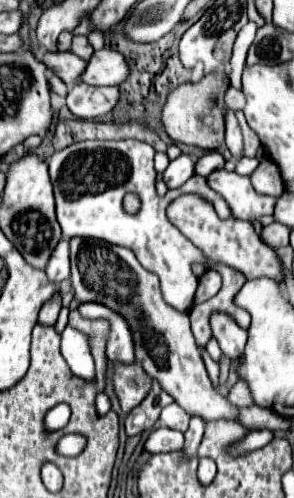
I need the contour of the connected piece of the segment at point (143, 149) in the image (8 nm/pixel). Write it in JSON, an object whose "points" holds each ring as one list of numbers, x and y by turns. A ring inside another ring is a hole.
{"points":[[141,140,75,142,75,144,71,144,71,146,67,146,67,148,59,150,59,152,55,152,55,154,51,156,49,168,51,168,53,190,55,190,55,202,57,202,57,220,59,220,59,224,61,224,63,234,69,236,69,238,73,238,73,236,81,236,81,238,99,238,99,240,105,240,105,242,111,242,111,244,125,246,125,248,133,250,135,256,137,256,137,260,139,260,149,272,153,272,153,274,159,276,159,280,161,280,161,290,163,290,163,300,165,300,169,306,173,306,175,310,180,312,189,312,190,309,193,310,193,308,195,308,195,314,191,314,191,330,193,330,193,336,195,336,195,340,197,340,197,346,205,348,207,342,213,338,211,322,209,322,213,312,223,312,223,314,231,316,231,318,235,320,235,324,237,324,239,328,243,328,243,330,249,328,249,322,251,322,249,314,233,302,235,296,237,296,237,292,239,292,239,290,243,288,243,284,247,282,247,278,245,278,239,270,235,270,235,268,231,268,231,266,225,266,225,264,221,264,221,262,211,262,209,258,205,258,205,254,201,254,201,252,197,250,197,246,193,246,193,244,167,220,165,208,167,208,167,204,169,204,173,198,177,198,179,194,183,194,183,192,195,192,195,194,205,196,209,202,213,202,215,212,217,212,217,216,219,216,221,220,229,220,229,218,233,218,233,214,231,214,231,208,227,206,227,202,221,198,221,194,217,194,215,190,209,188,207,178,197,176,197,174,195,174,191,180,187,180,181,188,167,190,165,196,159,196,157,190,155,190,155,168,153,168,153,158,155,158,155,150,153,150,147,142,141,142],[129,192,135,192,135,194,139,196,139,200,141,200,141,208,139,208,139,212,135,212,135,214,129,214,129,212,125,212,125,208,123,208,123,198,125,198,125,194,129,194],[195,262,203,264,205,268,213,268,213,270,217,270,217,272,223,276,223,288,221,288,221,292,219,292,219,290,197,290,196,292,198,278,193,273,193,270,191,270,191,264,195,264]]}

